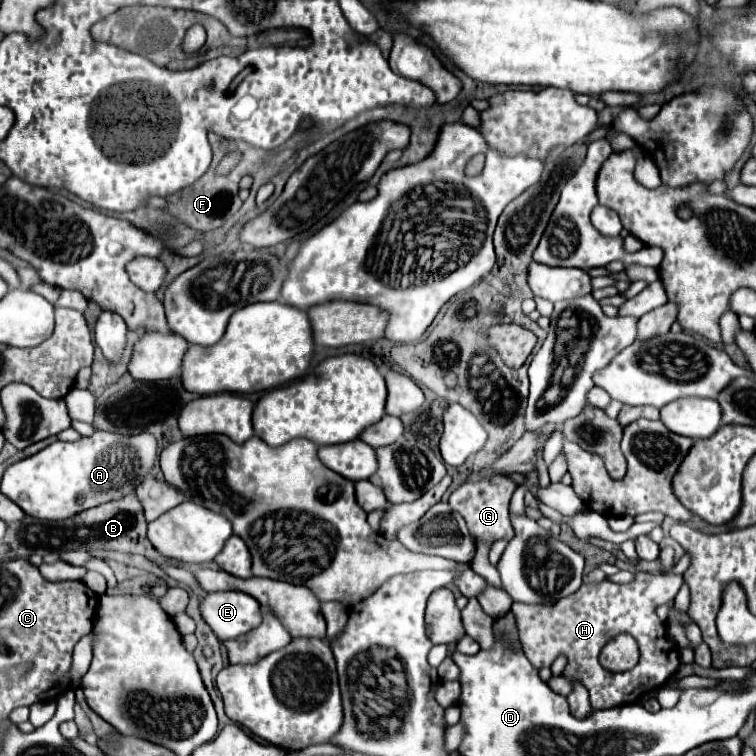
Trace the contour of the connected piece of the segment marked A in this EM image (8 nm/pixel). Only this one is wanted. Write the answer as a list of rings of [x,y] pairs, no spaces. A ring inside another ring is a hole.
[[[95,430],[93,436],[79,438],[77,442],[53,442],[51,446],[43,448],[41,452],[11,464],[1,480],[1,492],[11,498],[25,514],[31,514],[35,518],[43,520],[63,520],[67,516],[75,516],[91,506],[99,506],[111,500],[119,500],[127,496],[127,492],[133,492],[137,484],[141,484],[155,462],[157,456],[157,440],[149,432],[143,432],[139,436],[123,436],[119,432],[107,432],[107,430]]]

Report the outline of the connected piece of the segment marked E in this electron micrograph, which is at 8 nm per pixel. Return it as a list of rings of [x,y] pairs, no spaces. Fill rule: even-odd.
[[[211,592],[201,602],[203,620],[217,638],[231,640],[247,634],[261,624],[261,606],[243,592]]]

